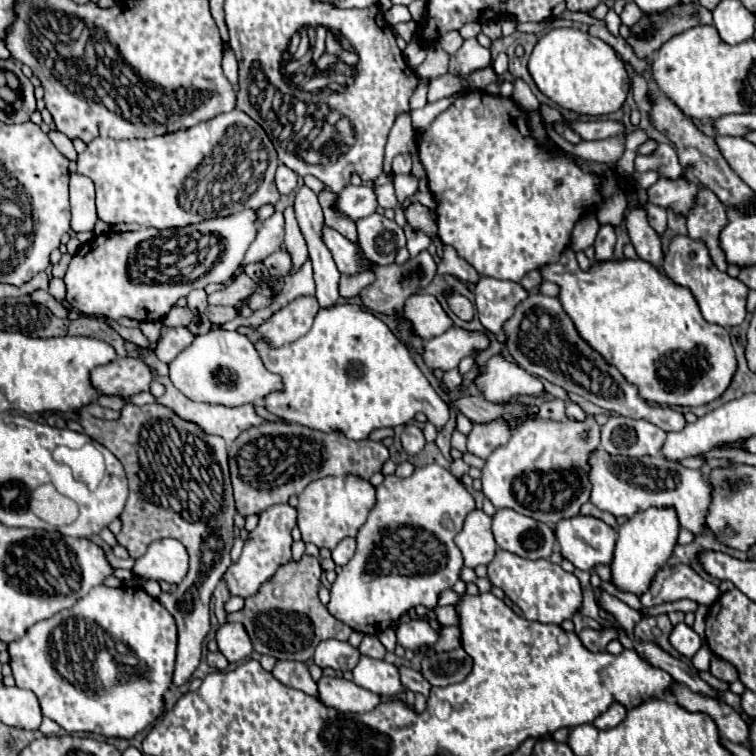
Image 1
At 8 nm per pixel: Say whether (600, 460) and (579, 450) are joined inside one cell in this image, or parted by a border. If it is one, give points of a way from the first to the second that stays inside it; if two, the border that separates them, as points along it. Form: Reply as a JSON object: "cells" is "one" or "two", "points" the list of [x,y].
{"cells":"two","points":[[590,502],[590,455],[594,453],[595,450],[601,448]]}

